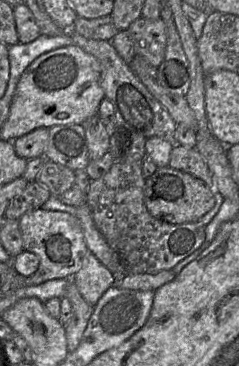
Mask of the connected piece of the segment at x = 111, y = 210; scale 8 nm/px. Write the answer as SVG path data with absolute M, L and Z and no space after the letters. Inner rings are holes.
M117 127L109 141L112 165L102 177L90 180L87 192L87 203L96 227L117 252L124 272L132 274L172 269L205 241L205 226L200 222L170 224L155 219L148 212L144 204L146 179L142 175L146 140L134 129Z

